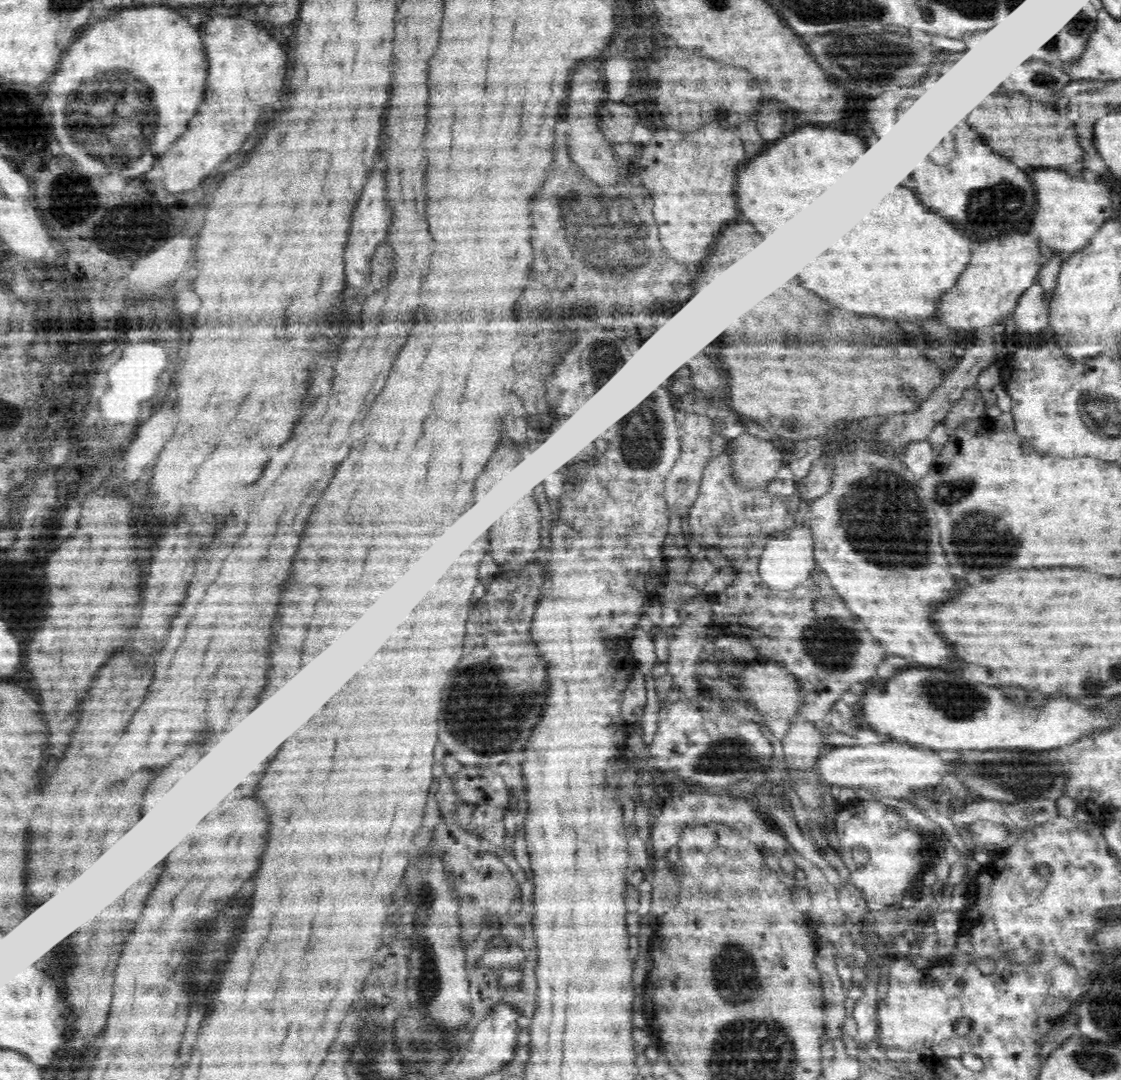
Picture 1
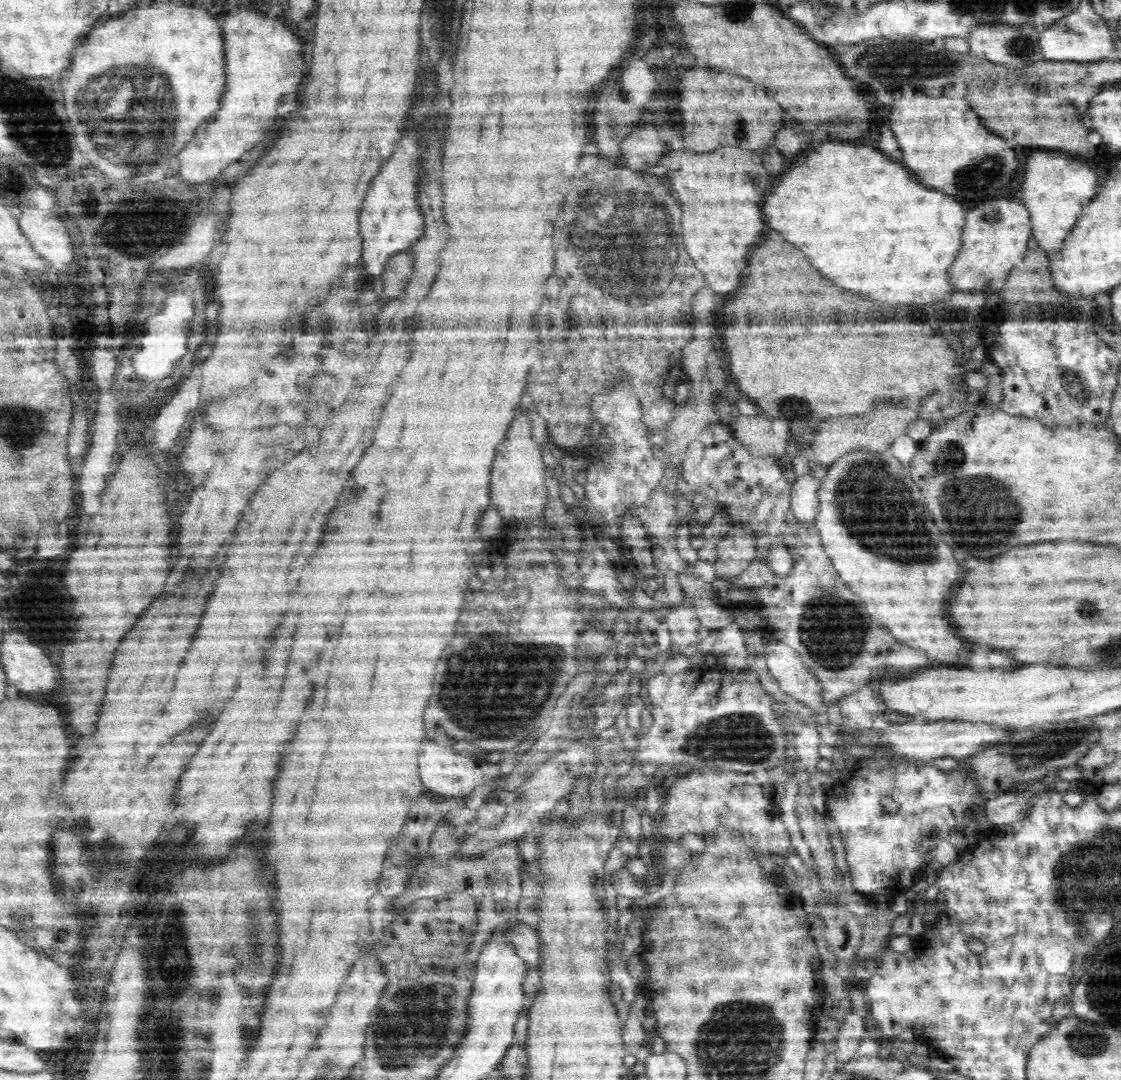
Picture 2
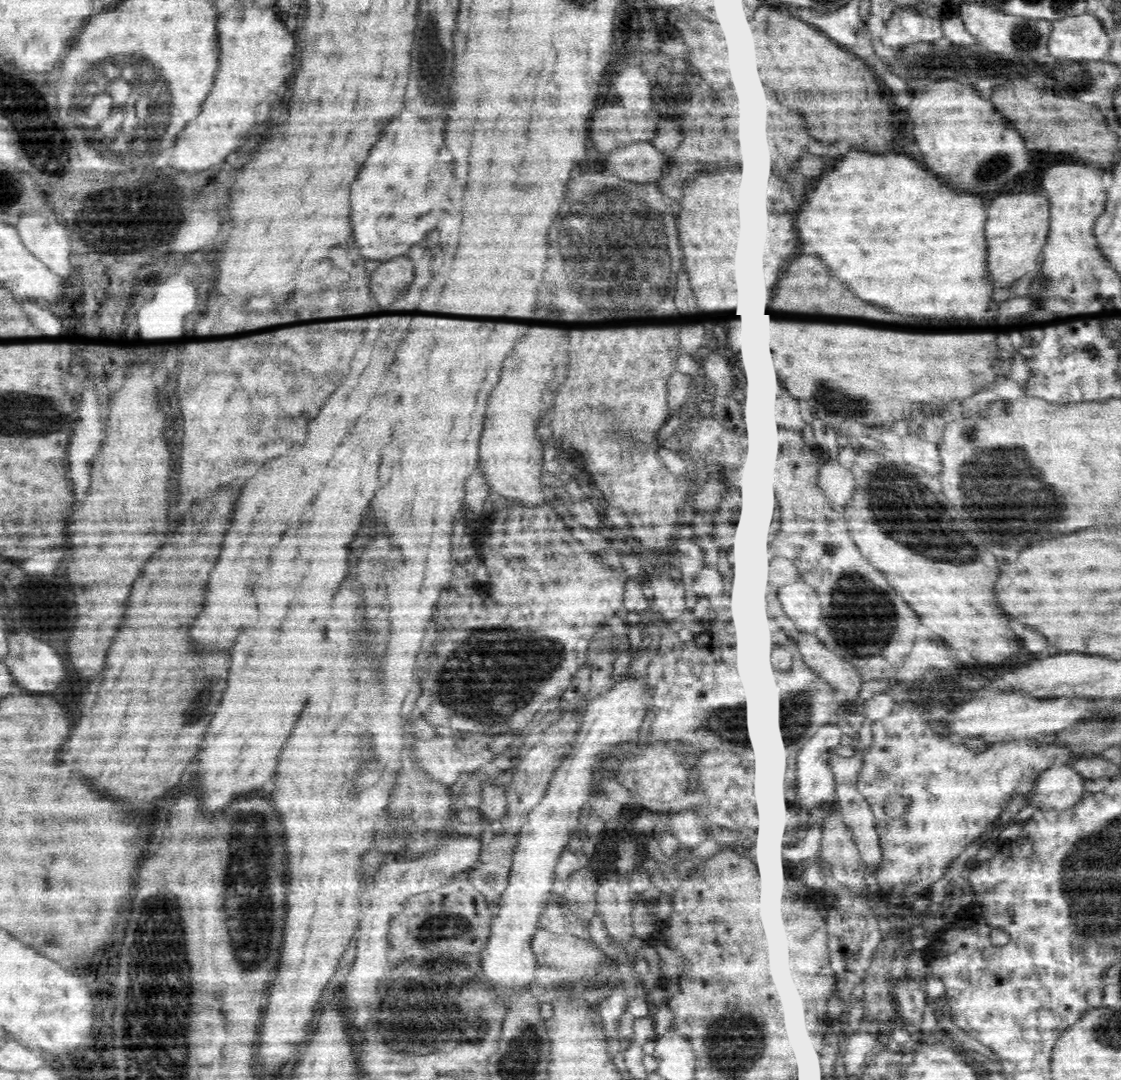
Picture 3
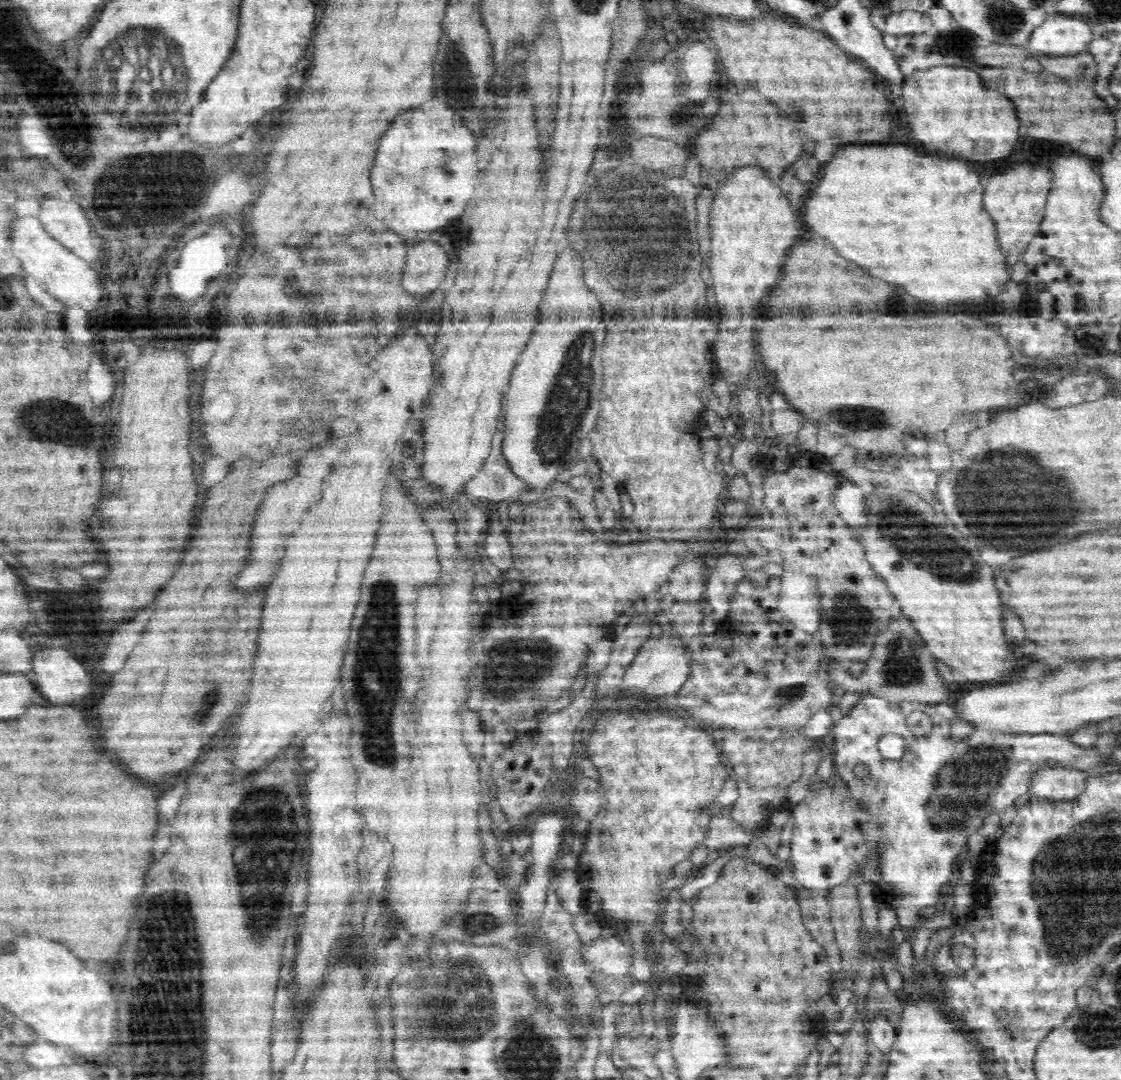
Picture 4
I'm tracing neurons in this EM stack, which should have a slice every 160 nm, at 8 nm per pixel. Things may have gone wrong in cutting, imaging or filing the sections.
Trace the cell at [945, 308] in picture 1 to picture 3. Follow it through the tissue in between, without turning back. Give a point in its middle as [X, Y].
[1019, 226]

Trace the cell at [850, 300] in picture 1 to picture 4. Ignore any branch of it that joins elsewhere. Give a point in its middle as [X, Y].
[925, 216]

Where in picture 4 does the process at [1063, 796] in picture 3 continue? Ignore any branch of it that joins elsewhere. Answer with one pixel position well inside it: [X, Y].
[1064, 782]

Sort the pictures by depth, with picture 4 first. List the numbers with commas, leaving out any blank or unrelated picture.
4, 3, 2, 1

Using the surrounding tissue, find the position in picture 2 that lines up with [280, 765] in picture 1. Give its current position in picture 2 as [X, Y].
[267, 751]

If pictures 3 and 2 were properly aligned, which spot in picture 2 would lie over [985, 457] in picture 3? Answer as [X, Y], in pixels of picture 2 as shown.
[974, 468]

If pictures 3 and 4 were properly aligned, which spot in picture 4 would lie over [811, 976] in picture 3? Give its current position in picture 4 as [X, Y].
[801, 979]

